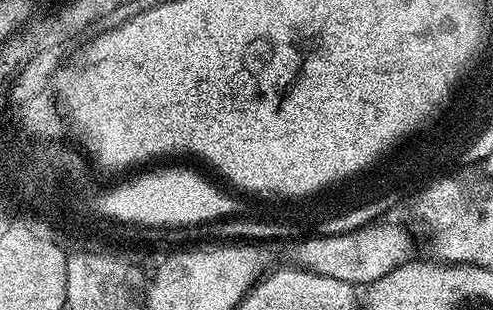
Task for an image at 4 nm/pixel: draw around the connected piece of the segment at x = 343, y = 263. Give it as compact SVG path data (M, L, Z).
M383 223L367 224L351 233L333 234L331 236L308 236L298 243L299 250L295 253L296 266L312 269L317 275L329 275L329 279L341 279L341 283L349 283L356 287L372 285L377 279L389 275L398 265L404 265L412 256L411 249L407 246L407 237L399 225L381 225Z

